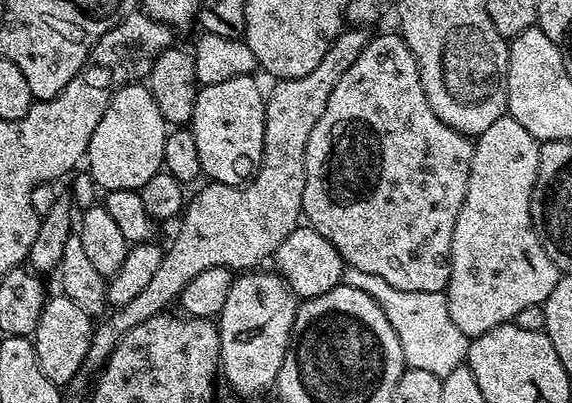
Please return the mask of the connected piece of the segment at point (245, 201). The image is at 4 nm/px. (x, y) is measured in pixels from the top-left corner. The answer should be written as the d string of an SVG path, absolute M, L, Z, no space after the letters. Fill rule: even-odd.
M365 28L342 29L327 48L323 60L319 60L319 64L315 64L307 76L282 78L272 83L273 91L268 91L265 99L265 143L261 167L248 182L240 186L210 181L205 184L209 186L203 187L194 198L192 195L186 201L179 218L181 227L169 250L167 246L162 253L155 276L151 276L150 282L131 301L106 313L96 323L87 356L81 365L82 375L100 374L105 361L126 332L143 320L151 320L151 316L166 313L172 307L169 305L172 302L174 305L180 299L183 288L187 288L187 284L191 284L199 272L216 266L228 266L234 272L249 272L260 267L257 266L260 262L268 258L270 261L276 255L279 244L291 236L303 218L301 205L307 140L311 140L311 132L315 124L319 124L319 116L323 116L323 108L327 108L327 100L331 100L335 84L339 84L339 80L343 80L343 72L347 72L347 68L359 60L359 52L363 52L370 37L370 31Z

